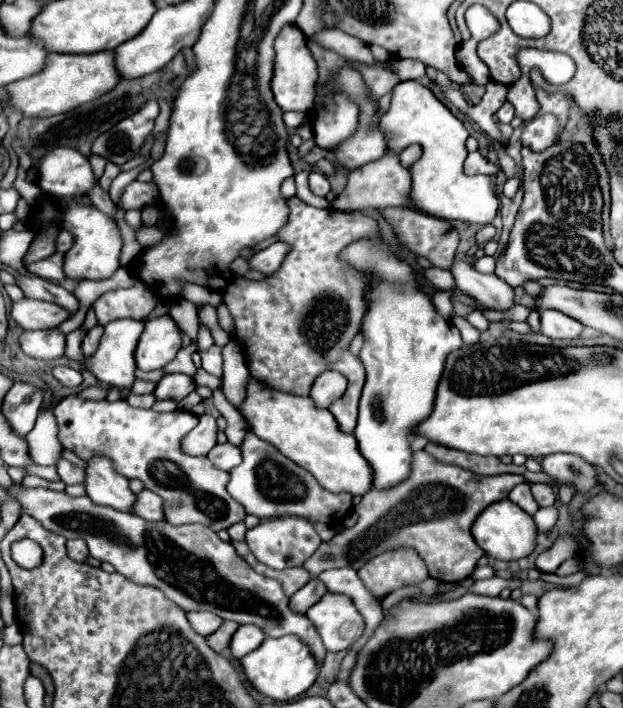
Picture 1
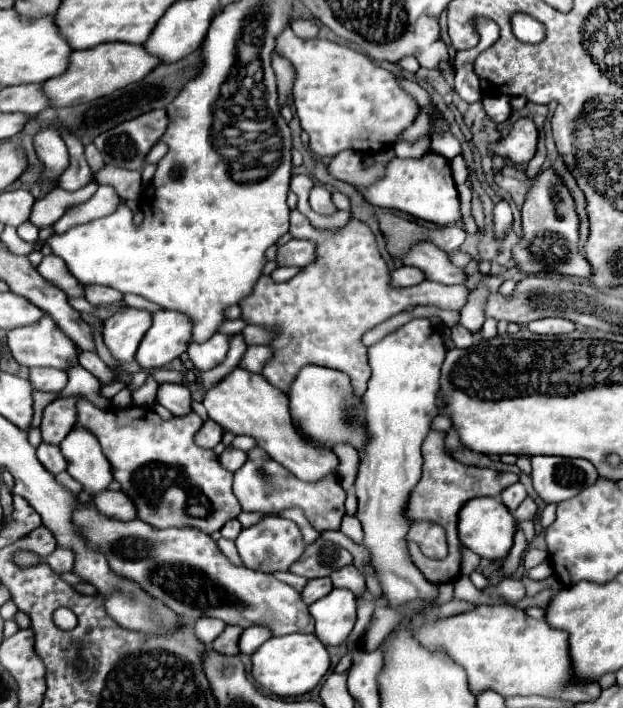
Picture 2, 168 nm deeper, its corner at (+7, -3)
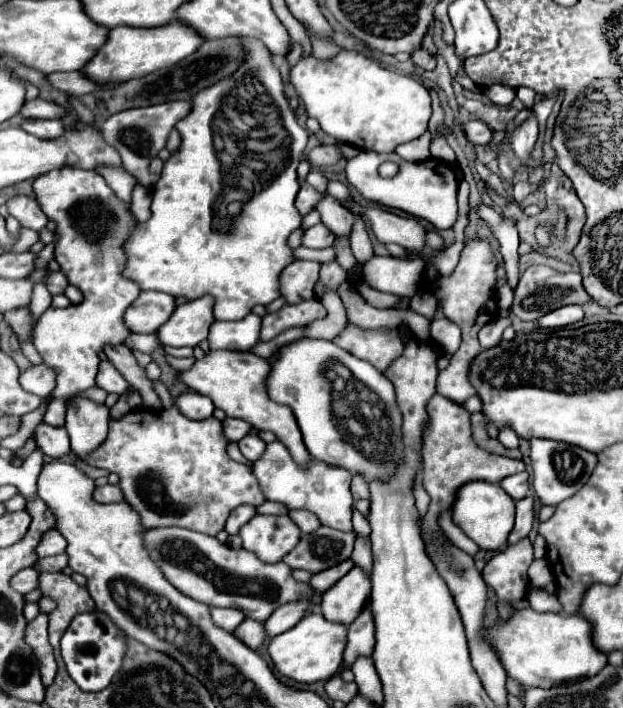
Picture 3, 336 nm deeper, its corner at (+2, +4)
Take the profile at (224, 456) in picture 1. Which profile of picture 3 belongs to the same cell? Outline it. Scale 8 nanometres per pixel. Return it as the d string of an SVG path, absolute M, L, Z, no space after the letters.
M246 435L242 441L238 441L238 447L248 461L256 461L262 455L262 449L266 447L266 443L258 439L258 435Z

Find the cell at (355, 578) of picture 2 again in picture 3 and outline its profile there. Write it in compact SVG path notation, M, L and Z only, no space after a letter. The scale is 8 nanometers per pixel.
M280 441L268 443L258 461L252 463L252 473L258 479L260 491L268 501L278 501L288 509L308 509L318 515L320 523L338 531L352 531L352 495L350 495L350 471L328 465L324 461L312 461L310 469L300 469Z

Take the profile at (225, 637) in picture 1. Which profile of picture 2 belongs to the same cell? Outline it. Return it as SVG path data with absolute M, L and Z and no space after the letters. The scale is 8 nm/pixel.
M227 626L225 632L211 644L211 648L219 654L239 654L239 648L237 648L237 640L241 636L243 628L237 628L237 626Z

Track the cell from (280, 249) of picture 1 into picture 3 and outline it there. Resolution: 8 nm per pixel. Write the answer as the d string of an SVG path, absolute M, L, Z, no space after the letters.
M322 223L310 227L304 231L302 235L302 247L310 247L310 249L326 249L334 243L334 235L330 229L326 229Z

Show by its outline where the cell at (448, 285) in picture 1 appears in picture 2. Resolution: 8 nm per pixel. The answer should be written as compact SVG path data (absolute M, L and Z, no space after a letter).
M401 266L391 272L391 286L393 288L405 288L405 286L415 286L425 280L423 272L413 266Z

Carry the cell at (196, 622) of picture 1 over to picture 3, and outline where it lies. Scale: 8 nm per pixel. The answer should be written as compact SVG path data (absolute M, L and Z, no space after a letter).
M210 609L210 615L212 615L212 621L214 625L222 627L224 631L234 631L242 619L244 619L244 613L238 613L238 609Z

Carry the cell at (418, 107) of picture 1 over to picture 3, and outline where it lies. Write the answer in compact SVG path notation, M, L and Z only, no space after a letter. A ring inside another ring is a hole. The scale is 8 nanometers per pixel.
M360 151L356 157L348 159L346 177L368 201L376 201L380 205L406 211L414 217L422 217L428 223L432 223L436 229L448 229L456 221L456 215L458 215L458 205L456 205L458 177L456 177L454 167L442 159L430 157L426 161L410 163L410 161L404 161L402 157L398 157L396 153ZM384 161L396 161L400 165L400 171L390 179L378 175L378 167Z

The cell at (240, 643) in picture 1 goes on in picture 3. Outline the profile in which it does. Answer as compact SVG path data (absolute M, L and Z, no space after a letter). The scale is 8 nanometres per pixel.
M306 603L302 605L282 605L282 609L276 609L266 621L264 621L264 629L268 637L276 637L280 633L284 633L286 629L294 627L306 613Z

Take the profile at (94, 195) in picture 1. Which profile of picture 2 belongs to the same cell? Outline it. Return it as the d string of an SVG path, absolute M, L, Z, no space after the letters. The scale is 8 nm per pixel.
M61 128L61 138L65 140L65 144L69 148L69 168L61 176L59 186L63 190L73 192L73 190L83 188L85 184L89 184L91 170L89 170L89 164L85 160L85 154L83 154L81 140L77 140L77 136L73 136L71 132L65 132L65 128Z

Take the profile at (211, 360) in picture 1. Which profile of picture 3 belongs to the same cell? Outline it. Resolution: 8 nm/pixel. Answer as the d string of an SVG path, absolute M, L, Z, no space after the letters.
M250 313L240 321L216 321L208 333L210 351L230 349L230 351L248 351L260 333L260 317Z

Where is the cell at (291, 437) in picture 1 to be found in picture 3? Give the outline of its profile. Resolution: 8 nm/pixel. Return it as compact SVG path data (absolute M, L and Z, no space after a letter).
M210 351L210 353L206 353L204 359L196 361L192 369L180 373L178 377L186 385L190 385L194 391L210 397L214 407L222 409L228 417L242 419L242 421L250 423L252 429L256 429L256 431L272 429L276 439L286 445L292 459L302 469L306 469L306 465L308 465L308 461L312 461L312 457L310 457L308 449L304 447L304 441L302 441L302 435L294 421L292 411L286 405L278 405L276 401L270 399L268 387L266 387L268 375L270 375L270 363L250 351Z

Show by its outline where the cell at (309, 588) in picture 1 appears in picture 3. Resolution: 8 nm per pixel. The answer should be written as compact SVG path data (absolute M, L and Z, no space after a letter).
M352 559L342 561L342 563L334 565L334 567L326 569L326 571L322 571L322 573L314 573L312 579L310 579L310 585L312 585L312 589L314 589L316 593L324 593L324 591L330 589L342 575L346 575L352 567L354 567Z

